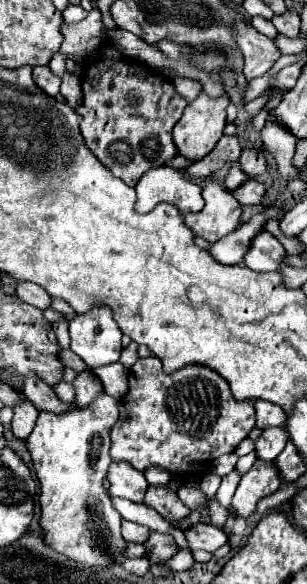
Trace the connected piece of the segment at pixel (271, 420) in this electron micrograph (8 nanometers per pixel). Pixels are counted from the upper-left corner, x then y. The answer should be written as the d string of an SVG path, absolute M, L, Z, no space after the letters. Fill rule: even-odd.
M254 400L256 406L256 428L266 430L270 426L284 426L286 424L286 412L266 400Z

